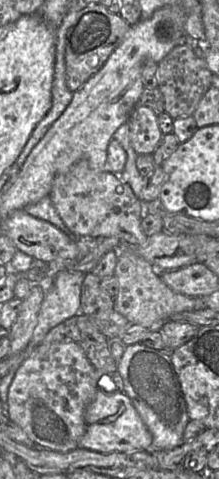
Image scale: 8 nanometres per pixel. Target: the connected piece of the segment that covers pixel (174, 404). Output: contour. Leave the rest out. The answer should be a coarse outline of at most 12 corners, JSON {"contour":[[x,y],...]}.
{"contour":[[125,347],[124,393],[152,435],[182,445],[190,421],[168,350]]}

